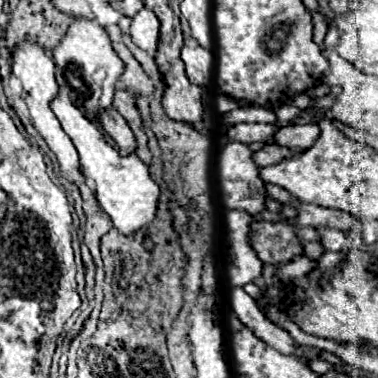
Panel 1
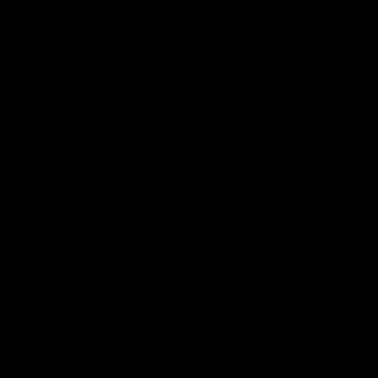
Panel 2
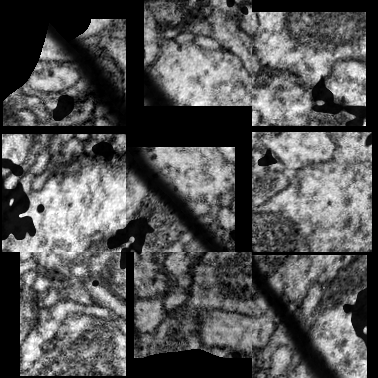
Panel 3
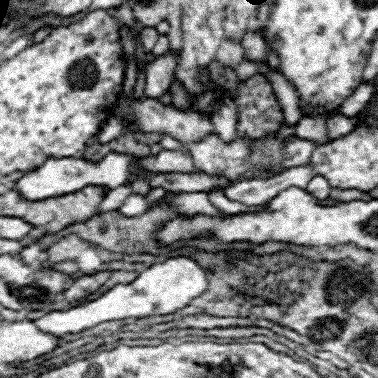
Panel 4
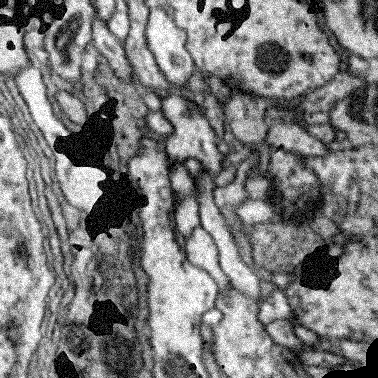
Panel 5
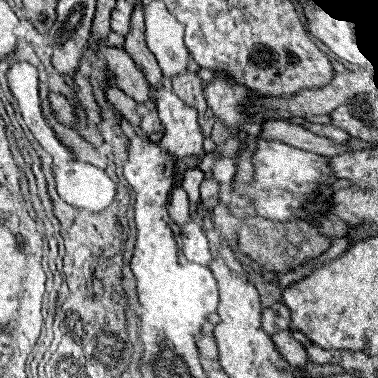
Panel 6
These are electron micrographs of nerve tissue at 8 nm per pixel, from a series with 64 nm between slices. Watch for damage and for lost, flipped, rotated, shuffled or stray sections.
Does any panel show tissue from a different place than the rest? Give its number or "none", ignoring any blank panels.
3

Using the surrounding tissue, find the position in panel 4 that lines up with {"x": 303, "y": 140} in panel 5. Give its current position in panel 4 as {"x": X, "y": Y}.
{"x": 163, "y": 64}

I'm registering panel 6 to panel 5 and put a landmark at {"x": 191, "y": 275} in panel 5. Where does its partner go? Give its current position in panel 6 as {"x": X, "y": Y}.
{"x": 188, "y": 274}

